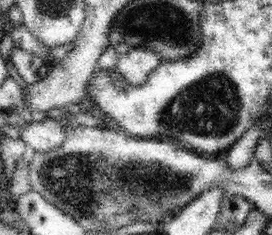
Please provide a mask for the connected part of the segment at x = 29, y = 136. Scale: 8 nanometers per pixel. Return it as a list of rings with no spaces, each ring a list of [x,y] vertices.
[[[45,117],[40,123],[35,120],[26,124],[20,131],[30,152],[44,153],[62,145],[66,139],[66,127],[63,121]]]

